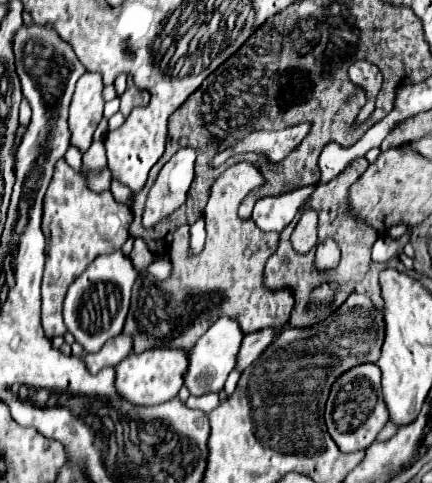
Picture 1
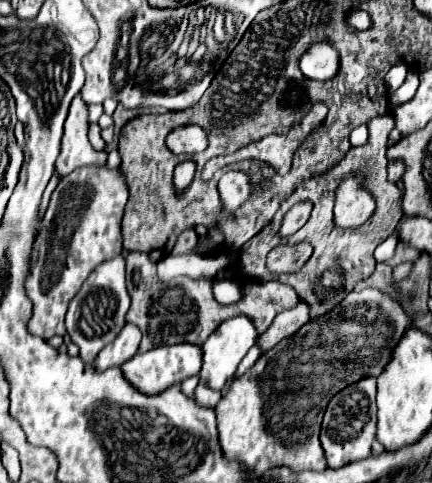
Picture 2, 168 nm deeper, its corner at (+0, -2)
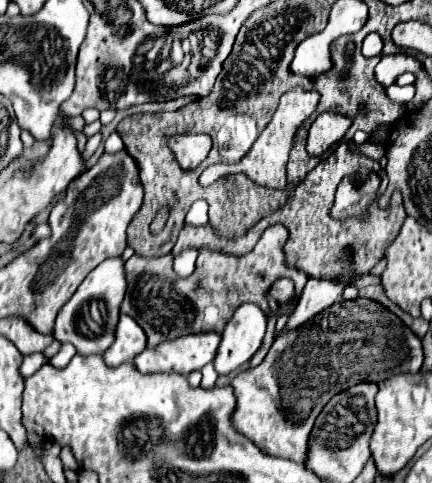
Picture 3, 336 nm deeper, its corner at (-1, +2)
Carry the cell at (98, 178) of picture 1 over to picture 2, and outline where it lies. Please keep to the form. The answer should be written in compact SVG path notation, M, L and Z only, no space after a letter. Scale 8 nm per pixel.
M77 94L69 106L61 154L57 158L57 172L61 172L61 178L83 166L107 164L107 152L93 150L87 134L89 134L89 112L81 94Z

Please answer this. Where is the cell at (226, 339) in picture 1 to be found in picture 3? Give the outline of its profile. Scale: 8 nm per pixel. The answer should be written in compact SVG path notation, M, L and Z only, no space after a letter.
M242 304L222 332L222 342L214 358L218 374L230 374L244 366L262 346L266 334L266 314L258 304Z

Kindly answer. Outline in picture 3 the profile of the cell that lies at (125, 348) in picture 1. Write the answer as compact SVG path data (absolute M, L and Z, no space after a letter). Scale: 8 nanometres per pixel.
M122 314L116 328L116 340L104 354L104 362L108 366L120 366L124 362L134 360L144 348L146 348L144 330L136 324L136 320Z

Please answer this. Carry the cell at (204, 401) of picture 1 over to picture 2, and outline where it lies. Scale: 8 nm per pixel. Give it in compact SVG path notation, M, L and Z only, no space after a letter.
M199 384L199 386L195 388L195 402L197 402L199 406L215 408L219 400L221 400L221 392L215 392L215 390L207 388L205 384Z

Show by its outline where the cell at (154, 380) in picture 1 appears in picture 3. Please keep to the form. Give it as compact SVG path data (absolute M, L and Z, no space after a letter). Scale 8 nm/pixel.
M188 334L176 340L166 340L156 348L146 348L134 358L134 364L144 374L154 372L178 372L188 376L212 362L220 344L220 334Z

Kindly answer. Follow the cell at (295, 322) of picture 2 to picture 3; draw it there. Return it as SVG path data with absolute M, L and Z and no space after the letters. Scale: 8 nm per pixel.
M310 278L300 300L298 300L294 314L290 316L290 320L286 324L286 330L298 328L306 320L314 318L318 312L332 306L342 296L342 290L348 284L350 284L348 280L316 280L316 278Z

